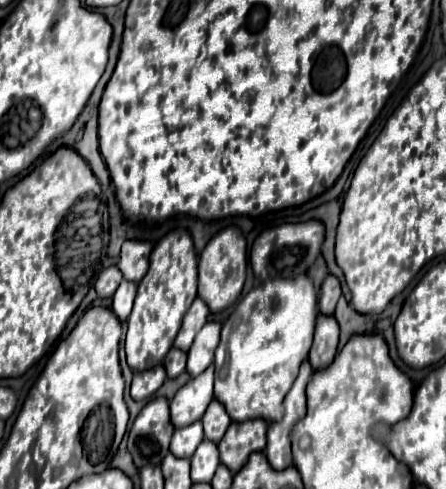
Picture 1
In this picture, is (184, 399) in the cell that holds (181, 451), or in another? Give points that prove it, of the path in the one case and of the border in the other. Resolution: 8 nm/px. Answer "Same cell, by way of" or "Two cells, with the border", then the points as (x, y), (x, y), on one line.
Two cells, with the border (175, 428), (186, 427), (186, 425), (191, 425), (192, 423), (195, 423), (195, 420), (202, 420)

